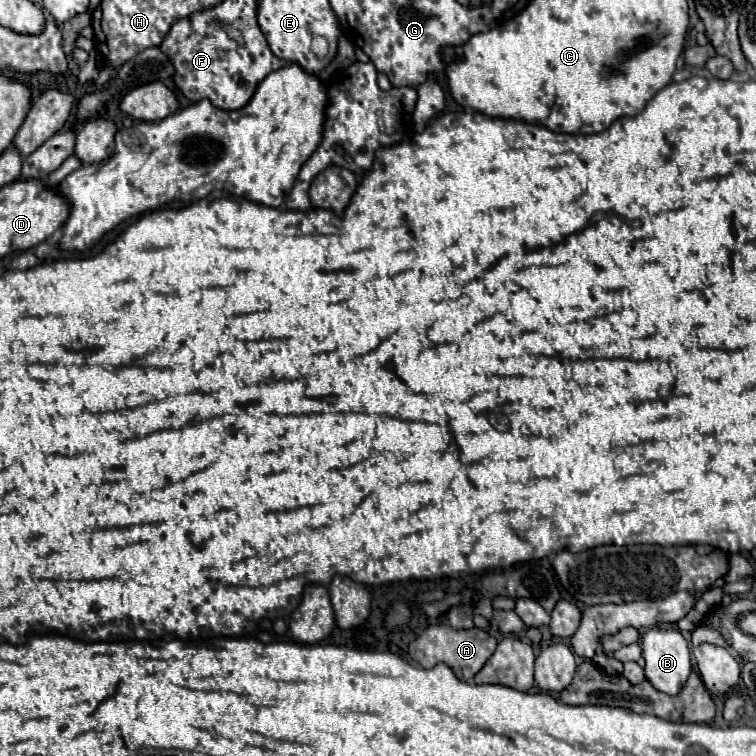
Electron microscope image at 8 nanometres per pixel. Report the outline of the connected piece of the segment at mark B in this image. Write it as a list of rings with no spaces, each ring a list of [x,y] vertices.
[[[649,630],[641,638],[645,676],[665,694],[679,694],[691,674],[687,640],[679,630]]]

